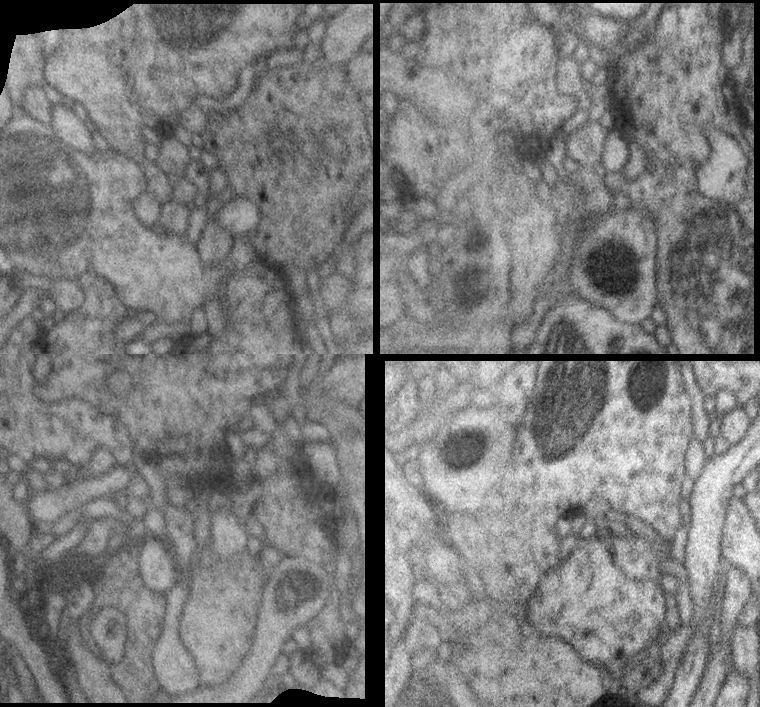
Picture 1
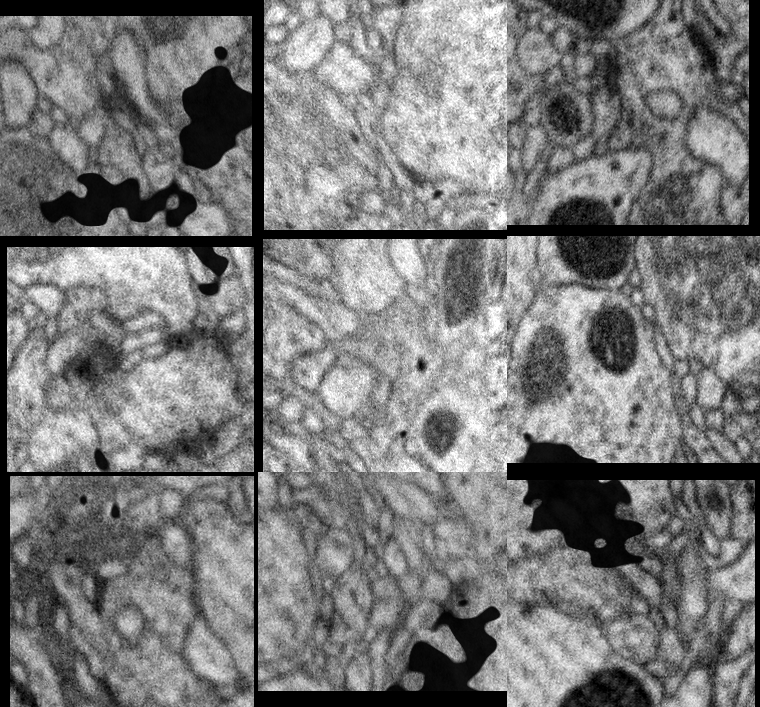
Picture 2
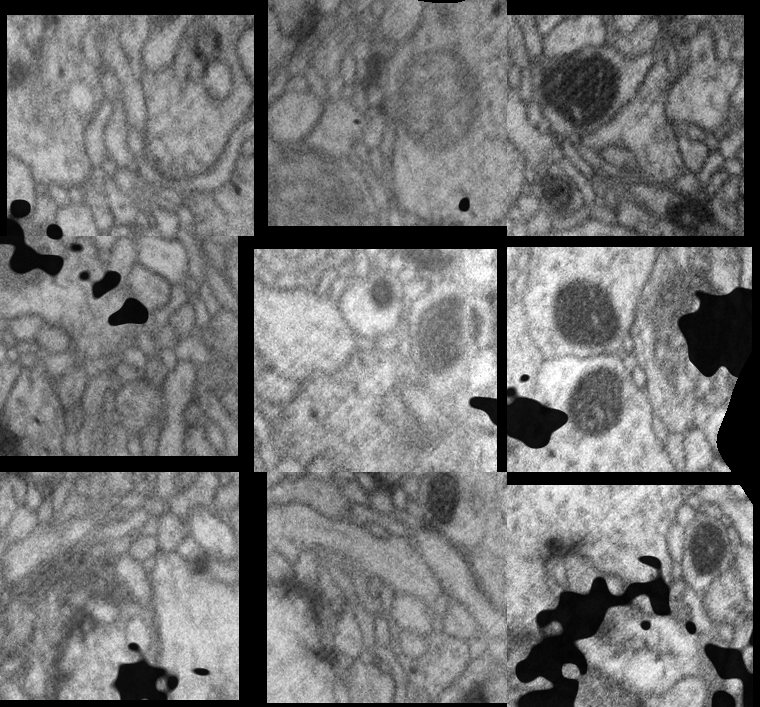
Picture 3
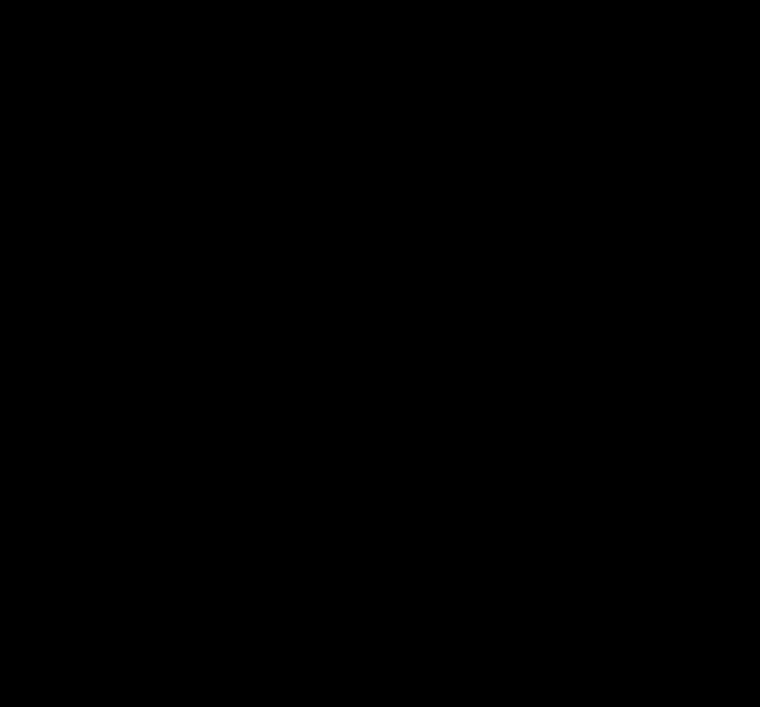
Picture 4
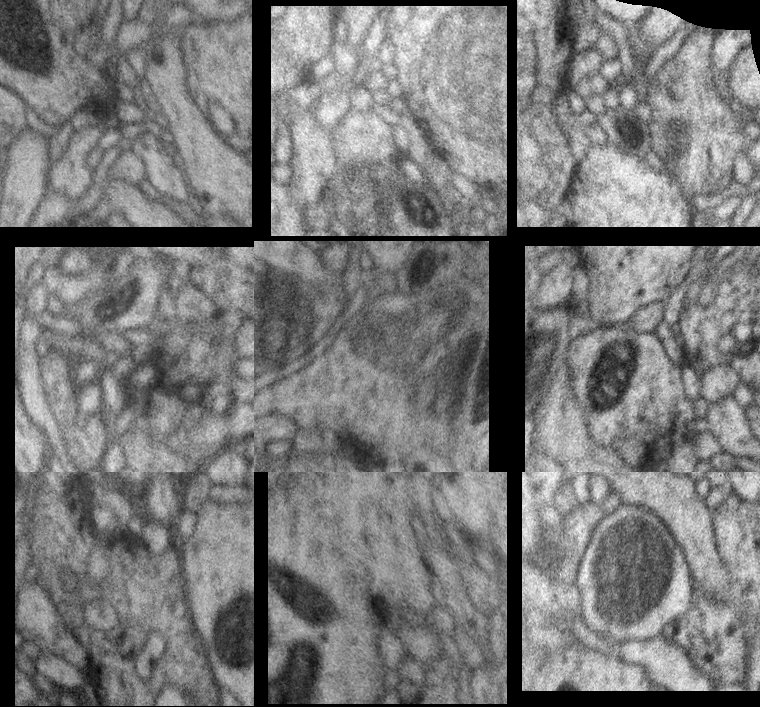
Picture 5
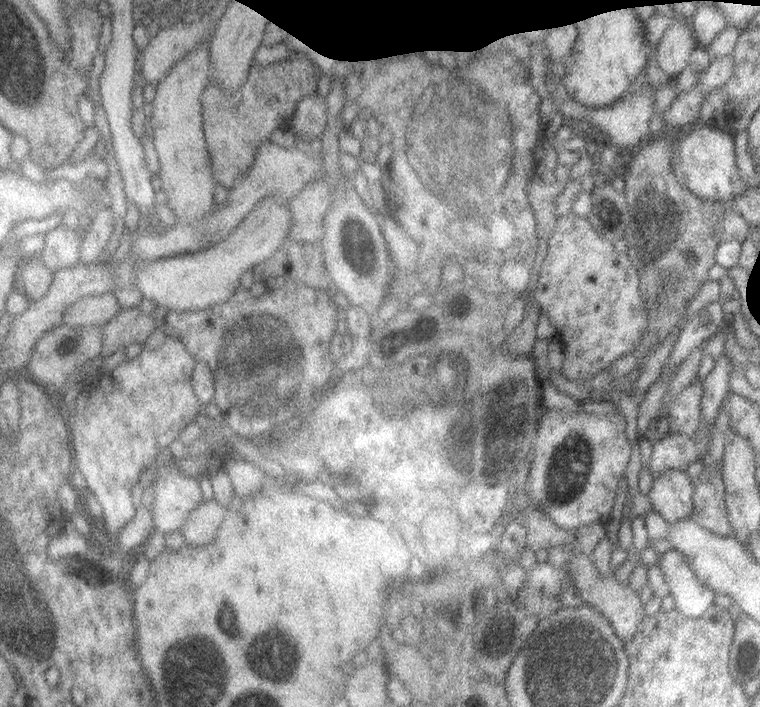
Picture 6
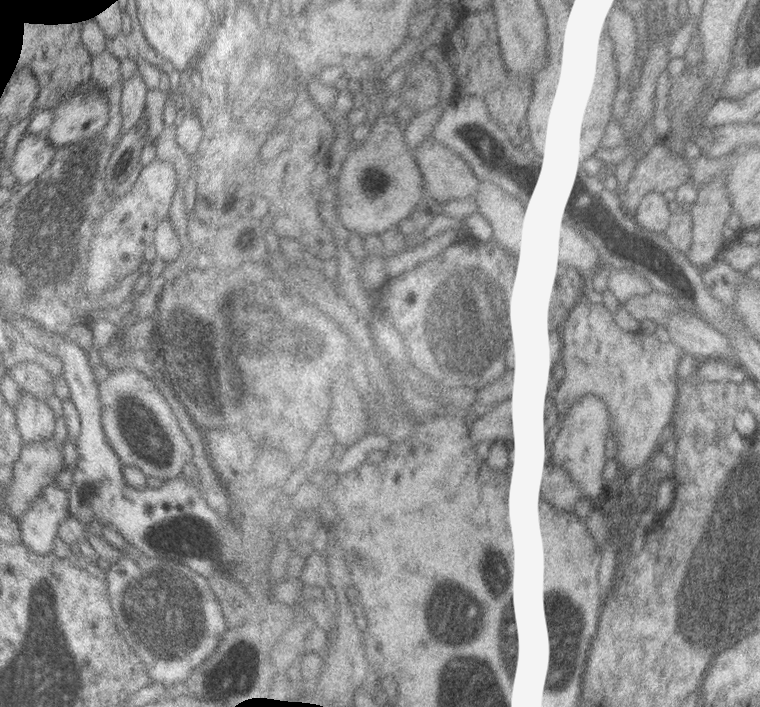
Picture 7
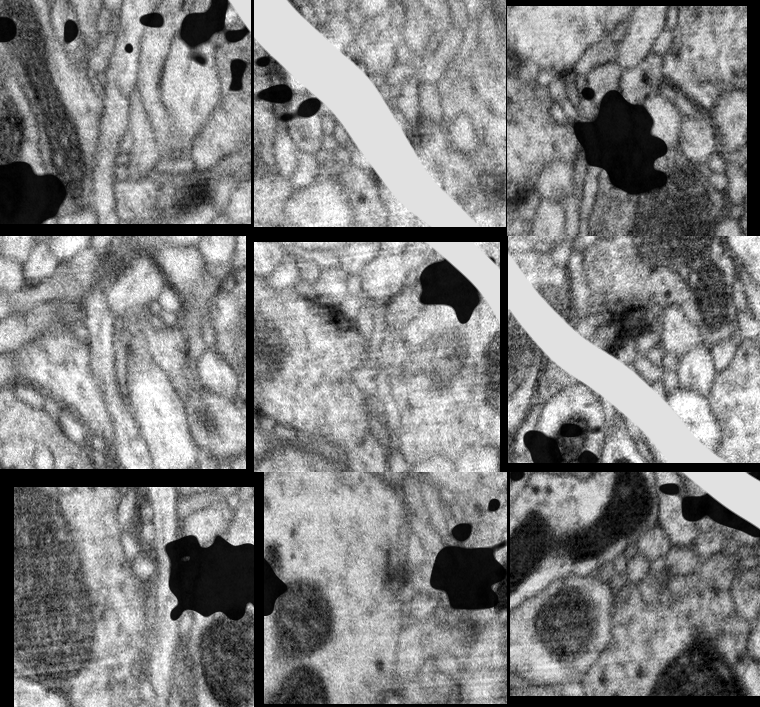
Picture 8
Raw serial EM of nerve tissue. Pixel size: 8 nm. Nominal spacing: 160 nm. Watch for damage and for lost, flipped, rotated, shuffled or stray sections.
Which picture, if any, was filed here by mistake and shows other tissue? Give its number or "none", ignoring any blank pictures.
none

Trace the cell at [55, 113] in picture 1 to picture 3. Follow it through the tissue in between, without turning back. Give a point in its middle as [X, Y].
[76, 225]

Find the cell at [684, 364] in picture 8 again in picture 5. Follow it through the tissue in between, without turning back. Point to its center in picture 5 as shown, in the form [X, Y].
[728, 421]

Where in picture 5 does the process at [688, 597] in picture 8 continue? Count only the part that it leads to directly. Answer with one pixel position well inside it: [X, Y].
[719, 640]

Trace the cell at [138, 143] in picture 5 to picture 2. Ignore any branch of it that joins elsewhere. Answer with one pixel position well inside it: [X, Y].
[204, 224]

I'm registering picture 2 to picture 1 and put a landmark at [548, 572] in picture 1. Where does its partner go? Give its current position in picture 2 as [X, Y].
[526, 541]

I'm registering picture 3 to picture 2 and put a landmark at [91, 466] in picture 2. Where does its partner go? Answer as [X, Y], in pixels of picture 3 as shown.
[72, 508]

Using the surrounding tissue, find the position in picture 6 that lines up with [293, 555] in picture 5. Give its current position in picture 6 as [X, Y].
[250, 611]

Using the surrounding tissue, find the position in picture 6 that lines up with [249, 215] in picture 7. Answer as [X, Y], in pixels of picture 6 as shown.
[456, 280]

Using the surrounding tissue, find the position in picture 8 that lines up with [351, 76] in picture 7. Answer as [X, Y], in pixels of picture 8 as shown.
[385, 57]

